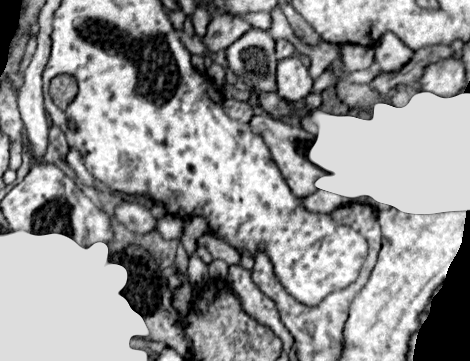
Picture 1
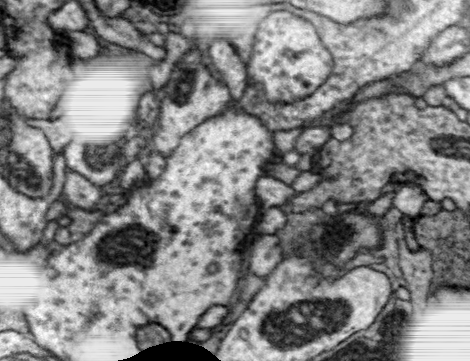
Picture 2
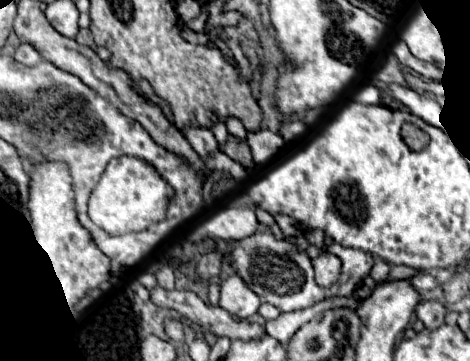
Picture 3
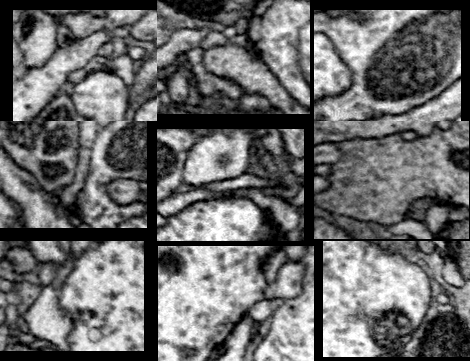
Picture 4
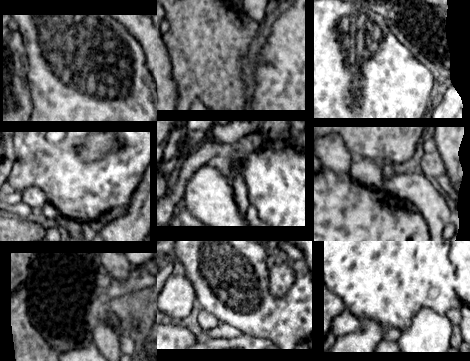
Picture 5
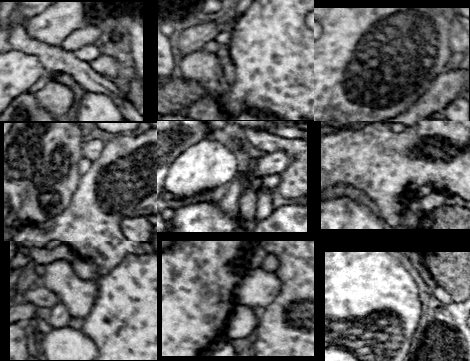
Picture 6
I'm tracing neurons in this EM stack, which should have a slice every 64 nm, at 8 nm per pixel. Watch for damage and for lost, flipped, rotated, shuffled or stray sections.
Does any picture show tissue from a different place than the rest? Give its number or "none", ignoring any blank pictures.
none

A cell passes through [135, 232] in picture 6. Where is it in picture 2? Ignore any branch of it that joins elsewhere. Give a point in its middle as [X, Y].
[78, 190]

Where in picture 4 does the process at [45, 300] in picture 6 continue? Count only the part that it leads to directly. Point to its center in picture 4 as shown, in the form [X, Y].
[23, 260]

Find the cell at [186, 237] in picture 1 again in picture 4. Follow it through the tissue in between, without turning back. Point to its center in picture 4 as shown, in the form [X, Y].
[288, 217]

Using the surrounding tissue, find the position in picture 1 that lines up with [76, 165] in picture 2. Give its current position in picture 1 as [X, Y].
[243, 35]

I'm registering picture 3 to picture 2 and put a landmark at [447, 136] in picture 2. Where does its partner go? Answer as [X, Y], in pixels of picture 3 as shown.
[106, 8]

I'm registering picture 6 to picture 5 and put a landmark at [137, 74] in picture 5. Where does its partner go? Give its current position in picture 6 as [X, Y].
[369, 105]

